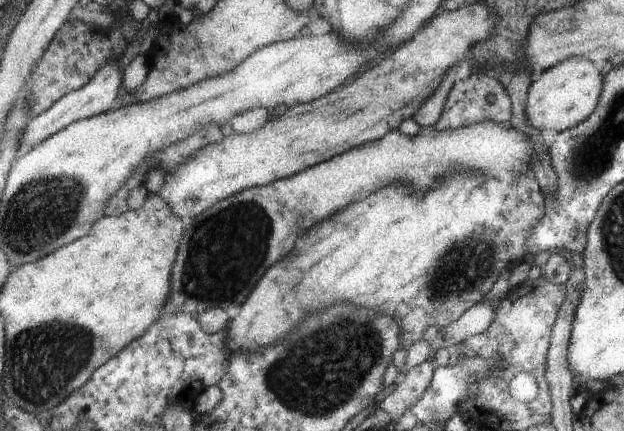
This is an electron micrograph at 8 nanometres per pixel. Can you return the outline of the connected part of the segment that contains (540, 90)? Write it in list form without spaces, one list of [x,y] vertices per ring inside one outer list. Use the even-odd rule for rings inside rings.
[[[571,57],[543,71],[538,80],[531,81],[524,98],[524,117],[531,127],[539,132],[553,130],[560,133],[583,122],[595,110],[602,76],[600,65],[590,60]]]

